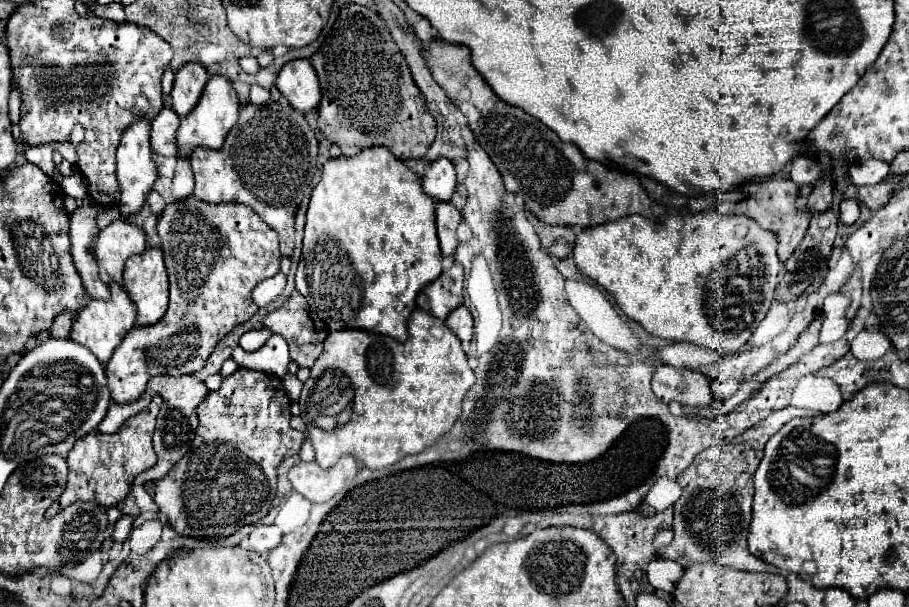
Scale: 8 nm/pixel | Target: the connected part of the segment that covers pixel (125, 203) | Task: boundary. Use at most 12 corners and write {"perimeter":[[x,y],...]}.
{"perimeter":[[140,119],[116,151],[120,217],[140,213],[158,177],[150,121]]}

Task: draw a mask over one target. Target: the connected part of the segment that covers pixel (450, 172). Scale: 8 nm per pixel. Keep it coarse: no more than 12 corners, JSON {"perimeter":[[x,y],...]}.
{"perimeter":[[436,159],[422,177],[434,201],[448,201],[456,171],[448,159]]}

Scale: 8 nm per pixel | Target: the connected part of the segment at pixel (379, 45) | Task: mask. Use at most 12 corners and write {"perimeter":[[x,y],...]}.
{"perimeter":[[346,5],[310,57],[318,127],[354,157],[436,137],[386,23]]}

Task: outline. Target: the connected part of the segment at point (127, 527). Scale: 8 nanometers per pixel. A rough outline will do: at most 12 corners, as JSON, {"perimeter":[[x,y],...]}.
{"perimeter":[[122,515],[112,531],[116,543],[124,543],[132,531],[134,517]]}

